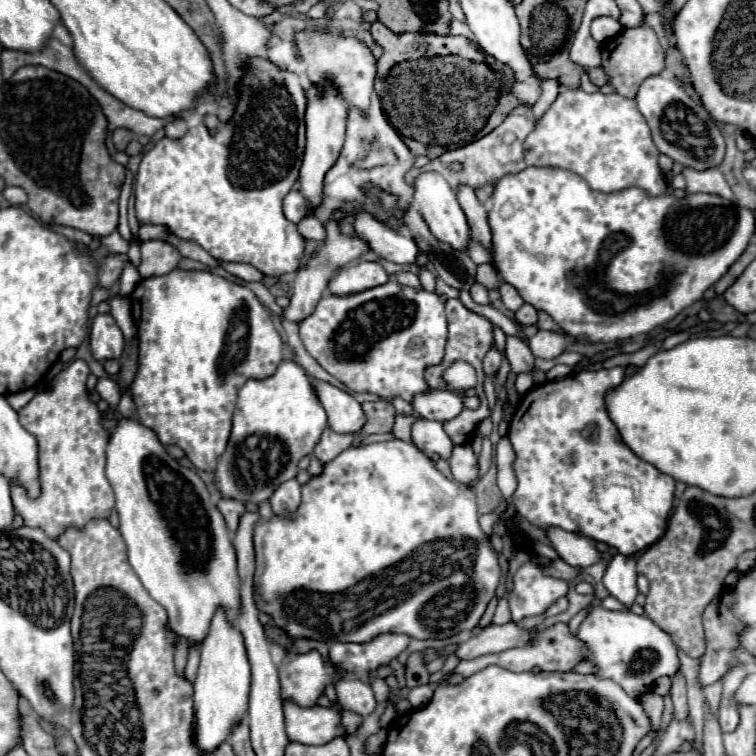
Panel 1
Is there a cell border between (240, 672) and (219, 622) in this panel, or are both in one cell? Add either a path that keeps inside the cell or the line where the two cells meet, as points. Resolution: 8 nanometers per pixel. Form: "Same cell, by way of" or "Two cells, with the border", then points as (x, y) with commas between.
Same cell, by way of (232, 664)

